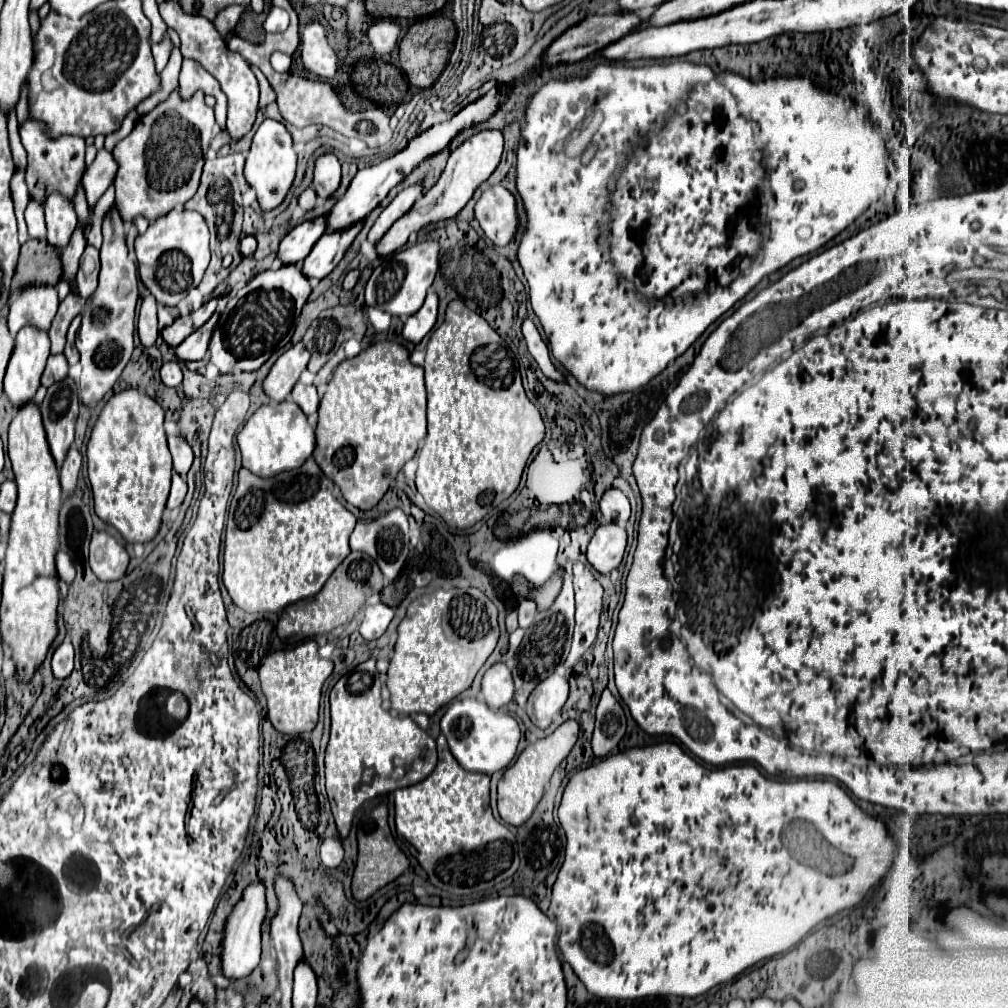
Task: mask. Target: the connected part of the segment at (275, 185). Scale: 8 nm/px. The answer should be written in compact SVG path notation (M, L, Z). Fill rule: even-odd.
M265 119L253 137L253 143L245 161L245 179L249 187L255 189L257 203L263 213L279 207L287 197L295 179L295 163L297 163L297 155L293 149L293 137L287 131L287 127L279 121Z

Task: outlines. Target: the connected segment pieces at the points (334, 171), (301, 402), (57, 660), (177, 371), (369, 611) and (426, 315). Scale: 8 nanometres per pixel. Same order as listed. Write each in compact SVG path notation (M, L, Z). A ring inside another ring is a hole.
M325 153L315 163L313 187L319 197L331 197L341 183L341 163L333 153Z
M297 383L293 387L293 393L291 393L291 399L303 409L305 417L307 415L307 423L309 423L309 415L315 415L317 413L318 421L318 411L319 409L319 395L317 395L317 389L315 385L305 385L305 383Z
M63 641L55 649L51 665L53 665L53 675L57 679L67 679L71 675L71 671L73 671L73 655L75 655L75 651L73 651L71 641Z
M169 361L161 367L161 381L167 387L179 387L181 379L183 379L183 373L181 373L181 367L177 361Z
M383 603L367 605L365 607L365 619L363 619L361 629L359 629L363 639L367 639L367 641L379 639L385 633L391 619L393 619L393 609L391 607L383 605Z
M429 291L423 307L405 321L403 337L411 343L419 343L433 329L435 321L437 321L437 293Z

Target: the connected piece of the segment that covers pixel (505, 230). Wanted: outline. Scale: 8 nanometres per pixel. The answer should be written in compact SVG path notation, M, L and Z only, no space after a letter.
M501 185L485 189L475 203L475 219L495 245L507 245L517 231L515 197Z

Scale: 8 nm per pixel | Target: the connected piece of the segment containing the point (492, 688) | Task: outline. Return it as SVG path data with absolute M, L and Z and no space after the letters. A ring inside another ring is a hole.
M495 663L485 671L481 695L491 709L499 709L513 699L513 679L505 663Z

